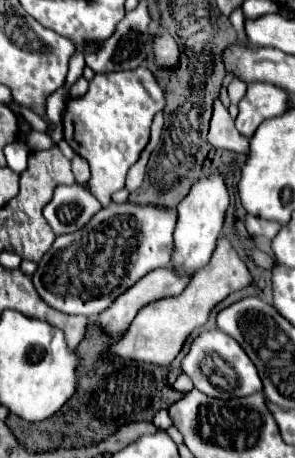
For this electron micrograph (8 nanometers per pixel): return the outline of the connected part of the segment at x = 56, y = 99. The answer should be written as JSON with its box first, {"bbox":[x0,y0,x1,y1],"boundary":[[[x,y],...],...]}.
{"bbox":[46,83,69,124],"boundary":[[[65,83],[48,97],[46,103],[46,118],[56,124],[62,124],[62,117],[65,110],[64,96],[69,93]]]}

